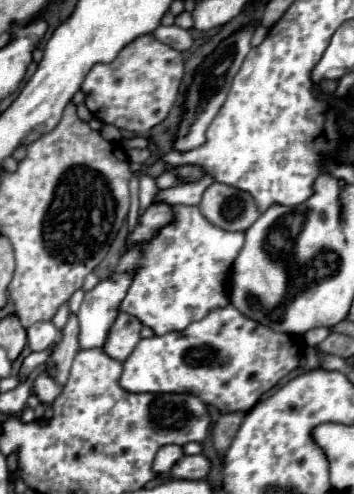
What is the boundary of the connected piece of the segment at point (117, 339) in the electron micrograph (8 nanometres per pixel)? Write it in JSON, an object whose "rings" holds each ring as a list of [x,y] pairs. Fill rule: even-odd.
{"rings":[[[120,312],[108,330],[104,352],[114,360],[124,362],[130,356],[130,352],[136,348],[140,340],[140,330],[142,324],[134,316]]]}

